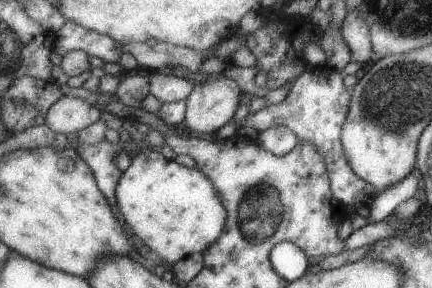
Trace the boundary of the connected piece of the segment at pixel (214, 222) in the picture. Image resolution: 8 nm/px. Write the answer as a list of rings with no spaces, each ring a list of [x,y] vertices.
[[[138,149],[130,154],[131,162],[116,182],[115,198],[118,213],[125,224],[149,251],[154,251],[164,265],[171,266],[187,255],[198,253],[212,243],[224,227],[225,211],[208,178],[196,168],[186,168],[165,159],[159,149]]]

